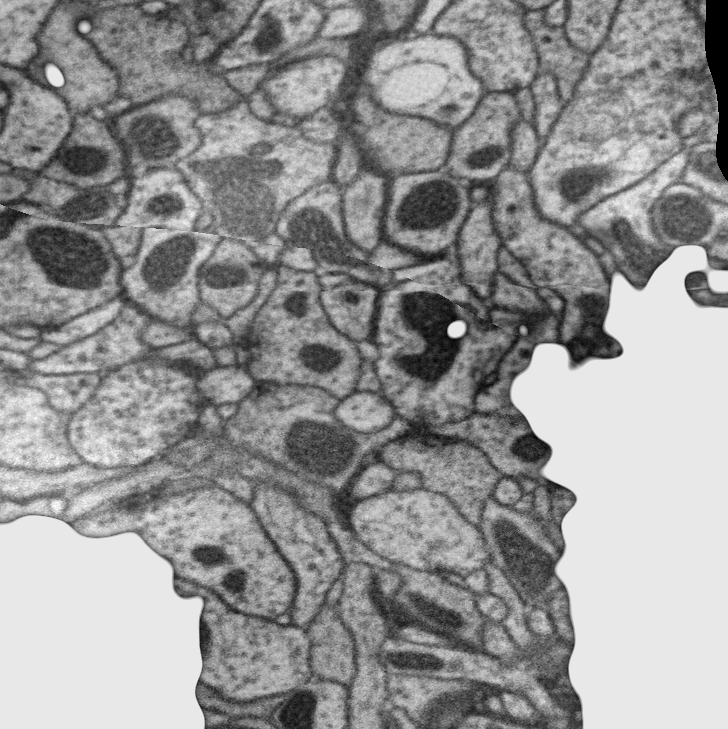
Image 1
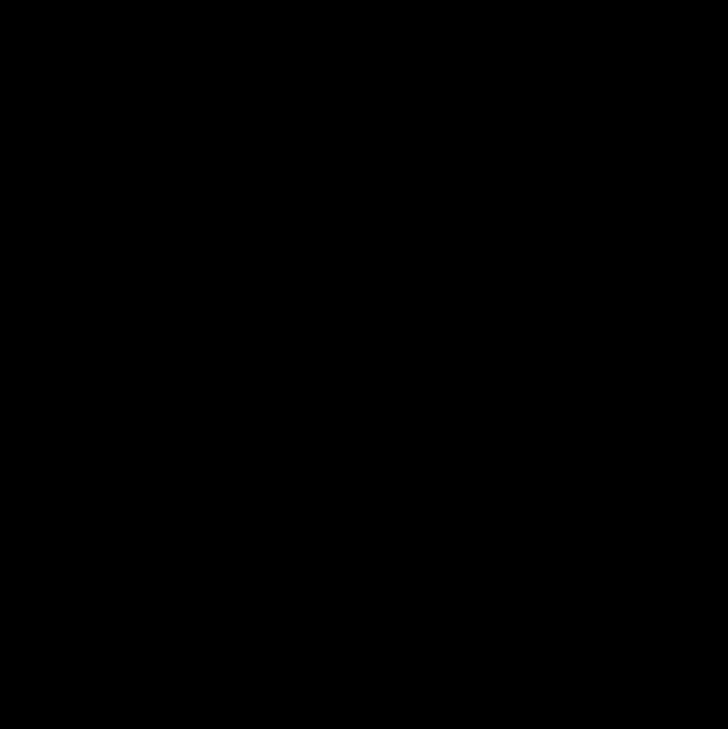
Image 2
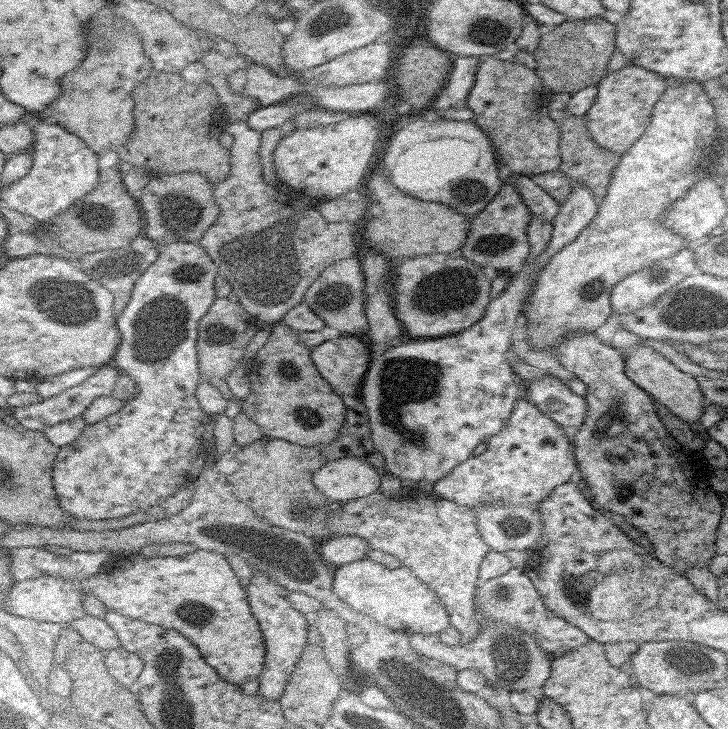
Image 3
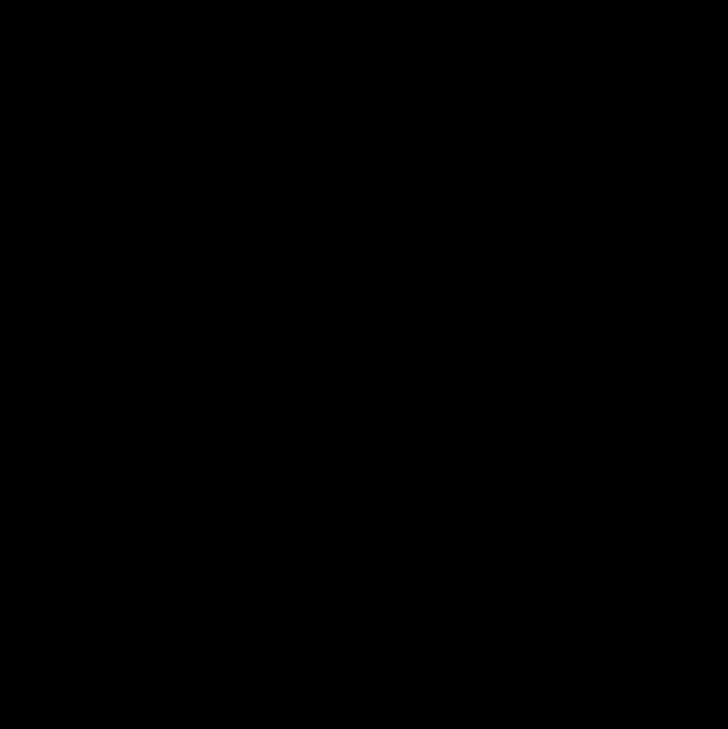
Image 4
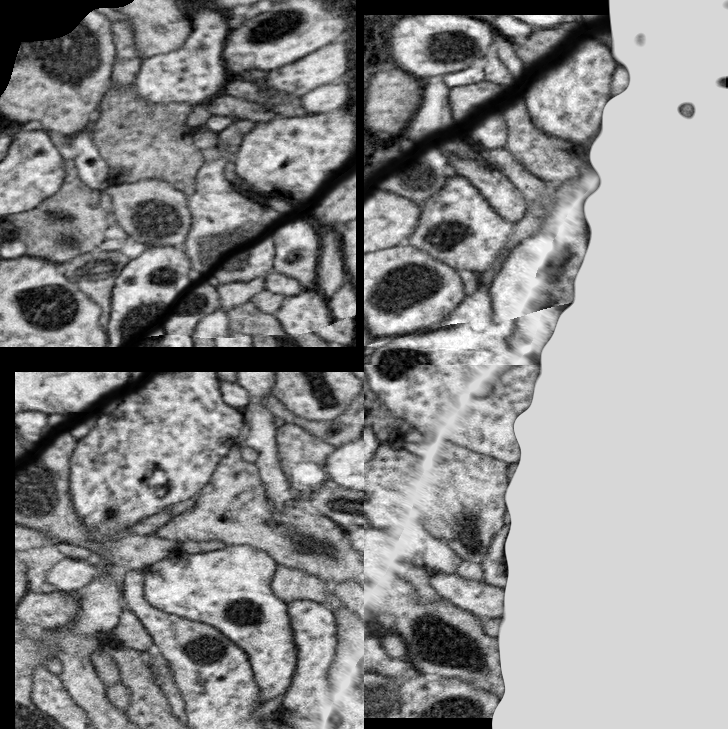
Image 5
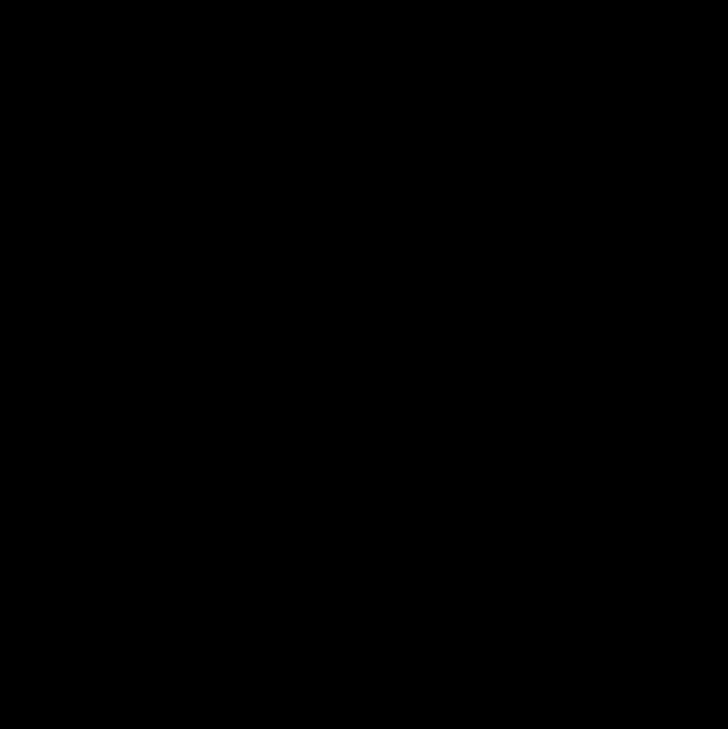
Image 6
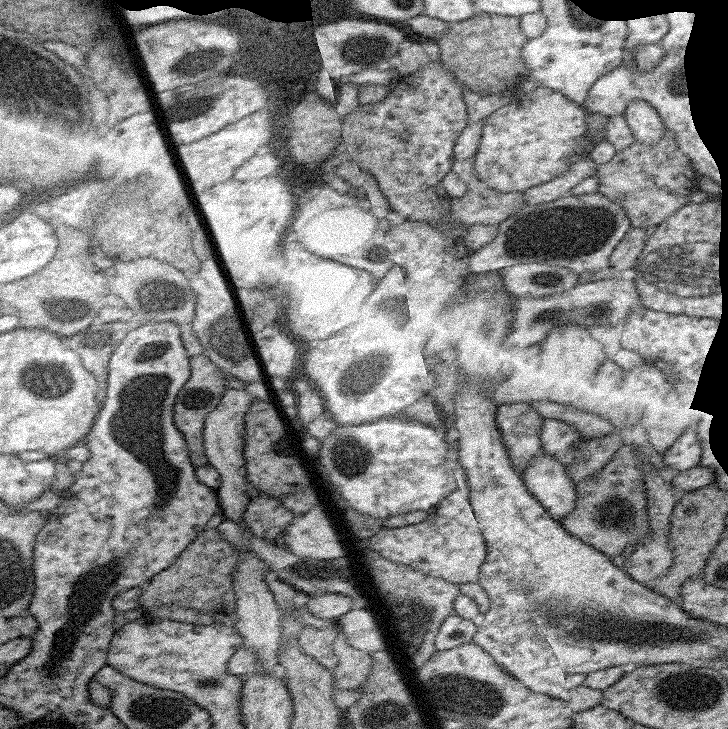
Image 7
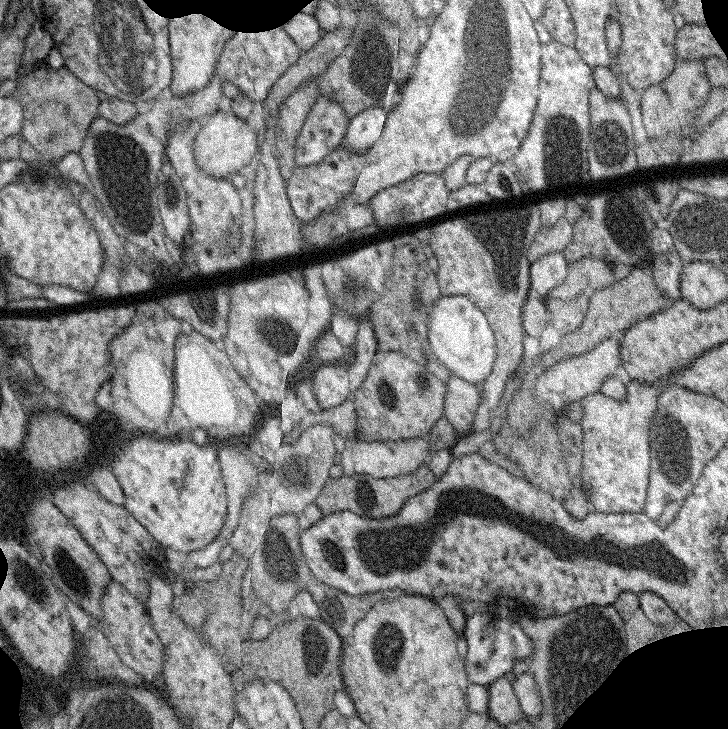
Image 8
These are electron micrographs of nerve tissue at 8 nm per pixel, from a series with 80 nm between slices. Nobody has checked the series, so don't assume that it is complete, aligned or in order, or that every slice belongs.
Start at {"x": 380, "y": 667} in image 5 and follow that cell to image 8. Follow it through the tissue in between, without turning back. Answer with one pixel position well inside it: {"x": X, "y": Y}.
{"x": 667, "y": 267}

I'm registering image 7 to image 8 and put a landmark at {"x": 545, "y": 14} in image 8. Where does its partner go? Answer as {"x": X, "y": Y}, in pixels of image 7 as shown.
{"x": 593, "y": 684}

